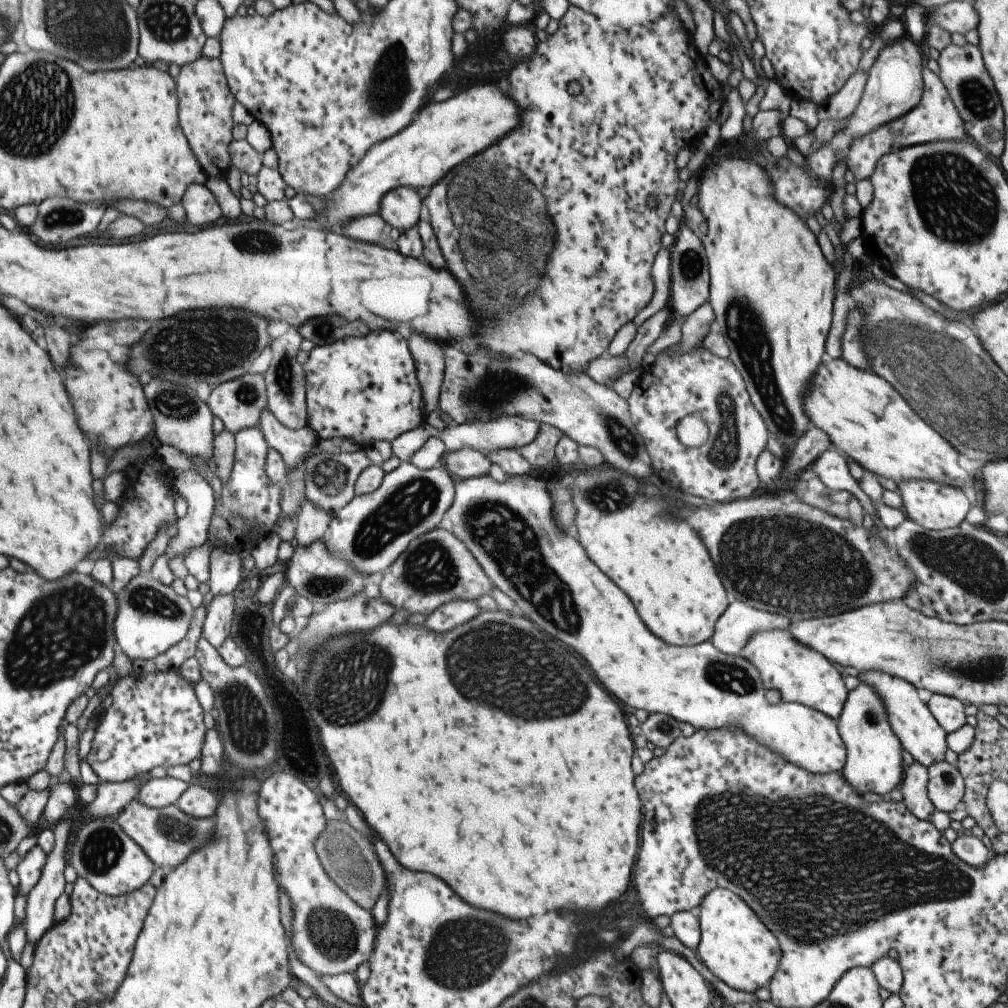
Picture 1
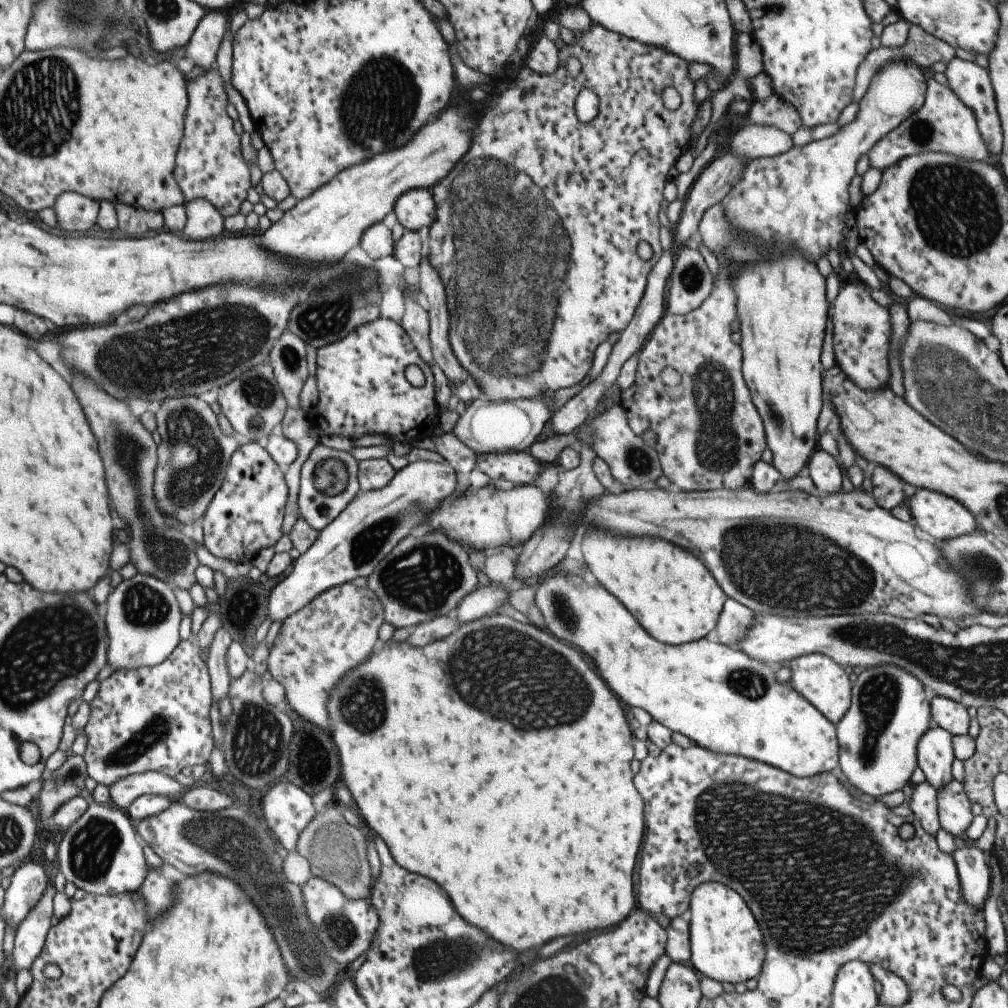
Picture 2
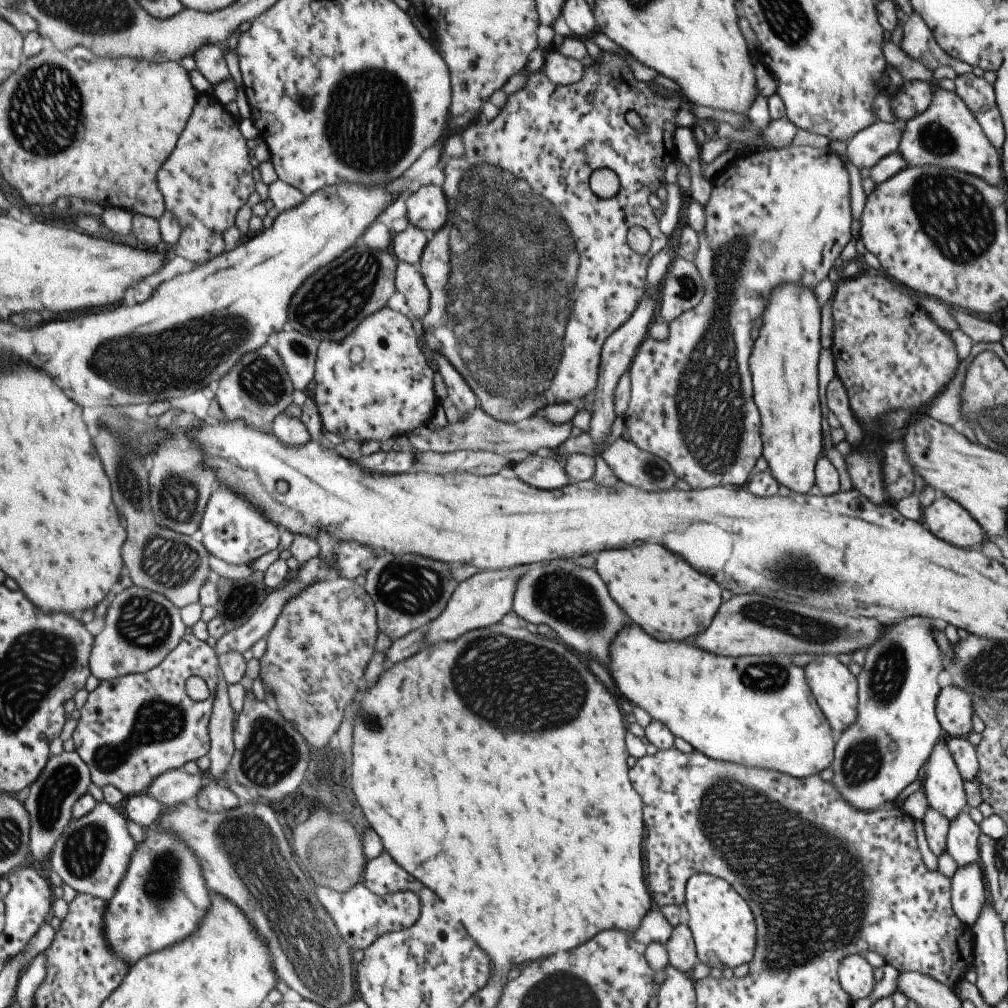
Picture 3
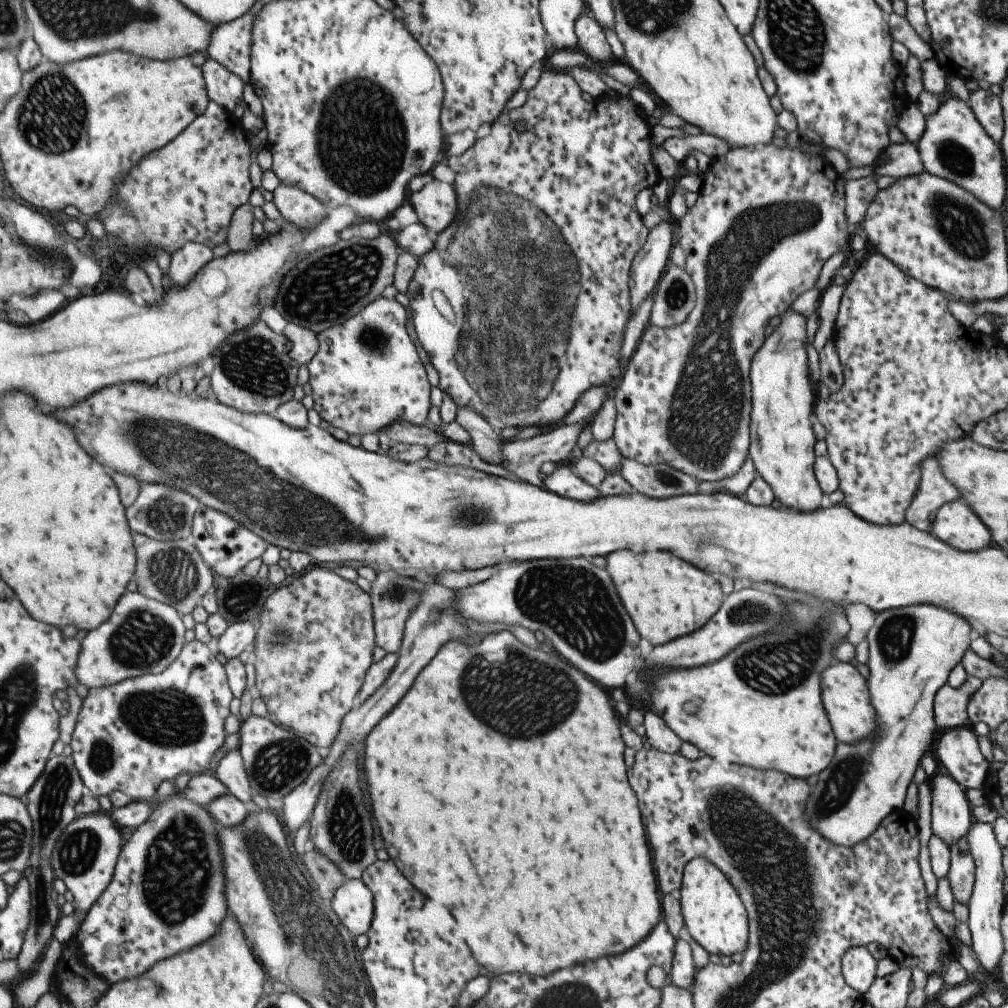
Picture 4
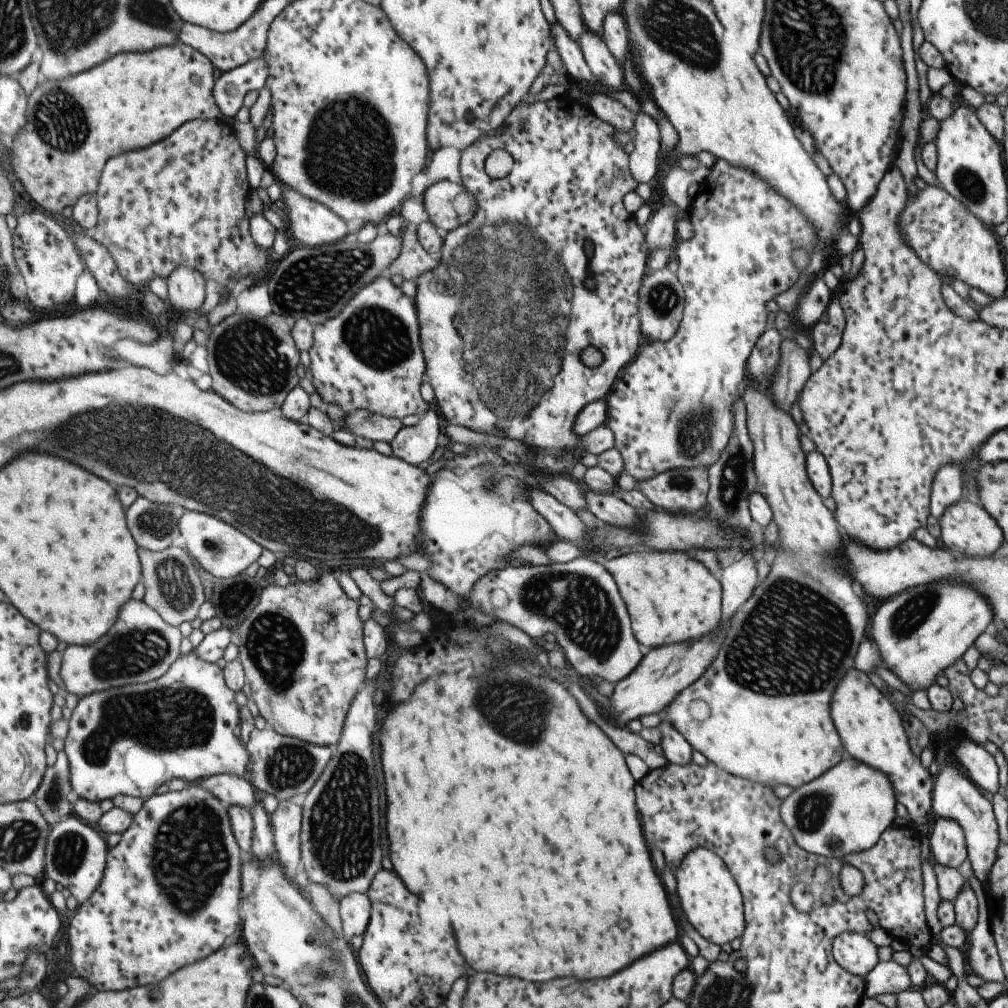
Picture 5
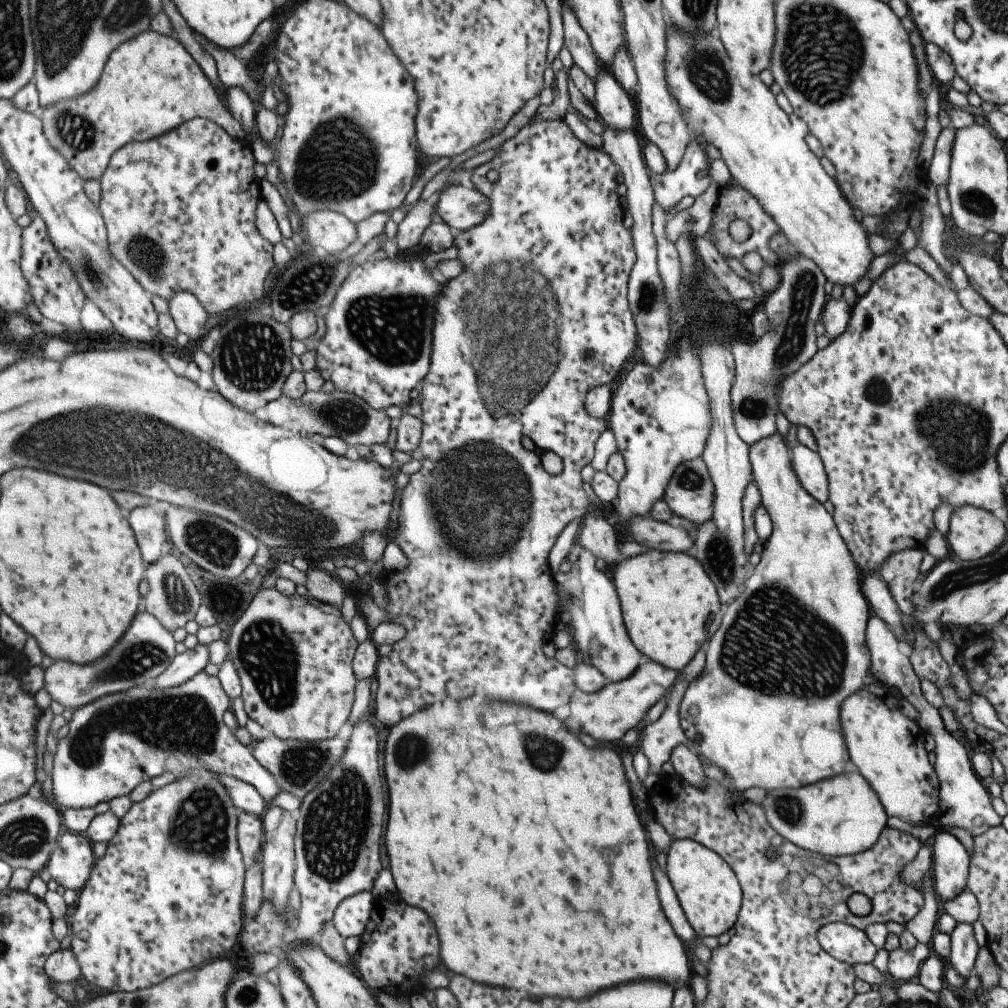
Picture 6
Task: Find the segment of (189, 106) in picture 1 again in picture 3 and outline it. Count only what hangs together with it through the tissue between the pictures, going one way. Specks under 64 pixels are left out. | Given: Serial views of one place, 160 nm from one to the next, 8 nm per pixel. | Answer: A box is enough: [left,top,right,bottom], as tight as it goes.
[156,94,254,234]

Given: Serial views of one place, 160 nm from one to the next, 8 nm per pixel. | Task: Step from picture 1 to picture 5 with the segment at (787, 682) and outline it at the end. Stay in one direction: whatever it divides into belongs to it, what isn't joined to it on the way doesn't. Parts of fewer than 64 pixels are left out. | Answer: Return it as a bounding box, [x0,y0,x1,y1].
[831,667,933,823]

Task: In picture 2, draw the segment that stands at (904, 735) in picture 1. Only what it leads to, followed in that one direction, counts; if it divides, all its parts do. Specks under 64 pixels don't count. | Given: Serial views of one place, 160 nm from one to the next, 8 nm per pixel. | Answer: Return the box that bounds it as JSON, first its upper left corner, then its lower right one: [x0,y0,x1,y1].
[915,723,954,790]

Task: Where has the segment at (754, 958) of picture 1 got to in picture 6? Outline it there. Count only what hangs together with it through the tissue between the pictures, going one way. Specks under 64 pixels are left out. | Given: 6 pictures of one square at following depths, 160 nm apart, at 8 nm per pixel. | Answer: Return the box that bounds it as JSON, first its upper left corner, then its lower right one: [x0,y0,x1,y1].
[665,839,742,938]

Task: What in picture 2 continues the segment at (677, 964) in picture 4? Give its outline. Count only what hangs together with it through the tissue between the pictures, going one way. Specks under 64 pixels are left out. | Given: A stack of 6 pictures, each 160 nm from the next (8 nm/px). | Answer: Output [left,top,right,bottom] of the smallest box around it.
[664,916,690,964]

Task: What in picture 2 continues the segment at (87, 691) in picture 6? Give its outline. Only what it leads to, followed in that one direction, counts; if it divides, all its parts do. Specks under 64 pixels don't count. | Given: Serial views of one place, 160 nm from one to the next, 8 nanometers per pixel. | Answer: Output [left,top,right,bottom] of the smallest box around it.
[104,573,182,669]

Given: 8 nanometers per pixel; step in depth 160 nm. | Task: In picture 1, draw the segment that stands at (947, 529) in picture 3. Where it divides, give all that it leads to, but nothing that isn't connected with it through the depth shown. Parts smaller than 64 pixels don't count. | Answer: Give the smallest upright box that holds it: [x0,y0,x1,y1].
[897,479,969,530]

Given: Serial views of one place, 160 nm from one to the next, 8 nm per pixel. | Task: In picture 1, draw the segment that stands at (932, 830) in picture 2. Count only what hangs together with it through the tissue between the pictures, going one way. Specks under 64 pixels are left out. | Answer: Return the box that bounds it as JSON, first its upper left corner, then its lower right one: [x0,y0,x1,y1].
[899,761,934,820]

